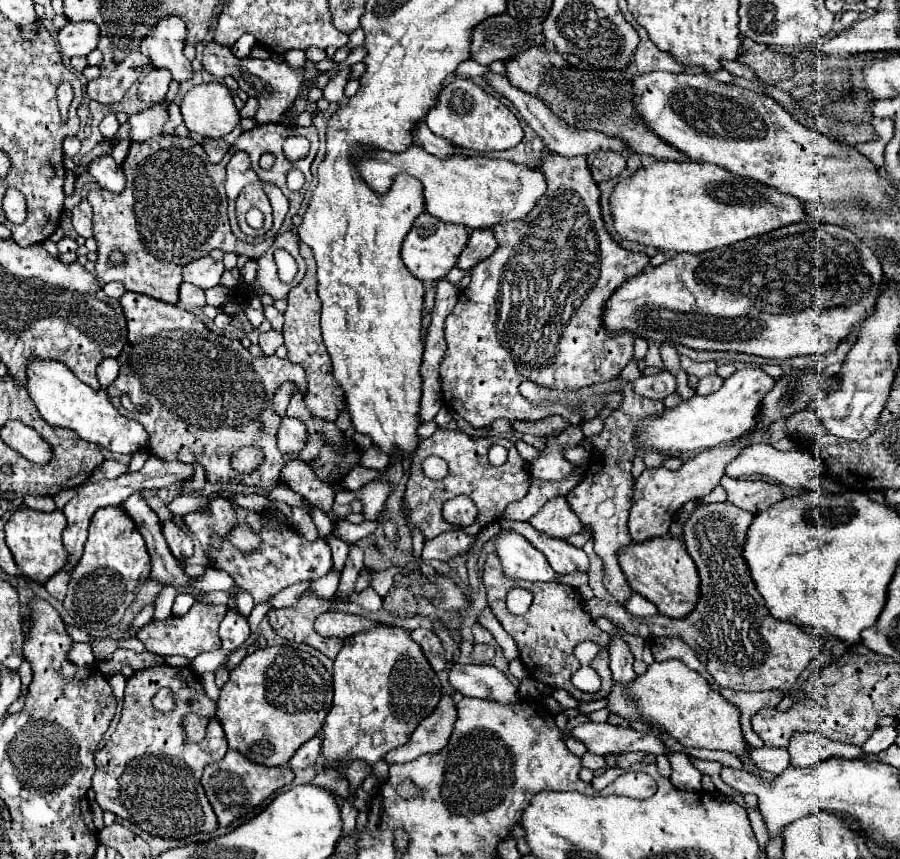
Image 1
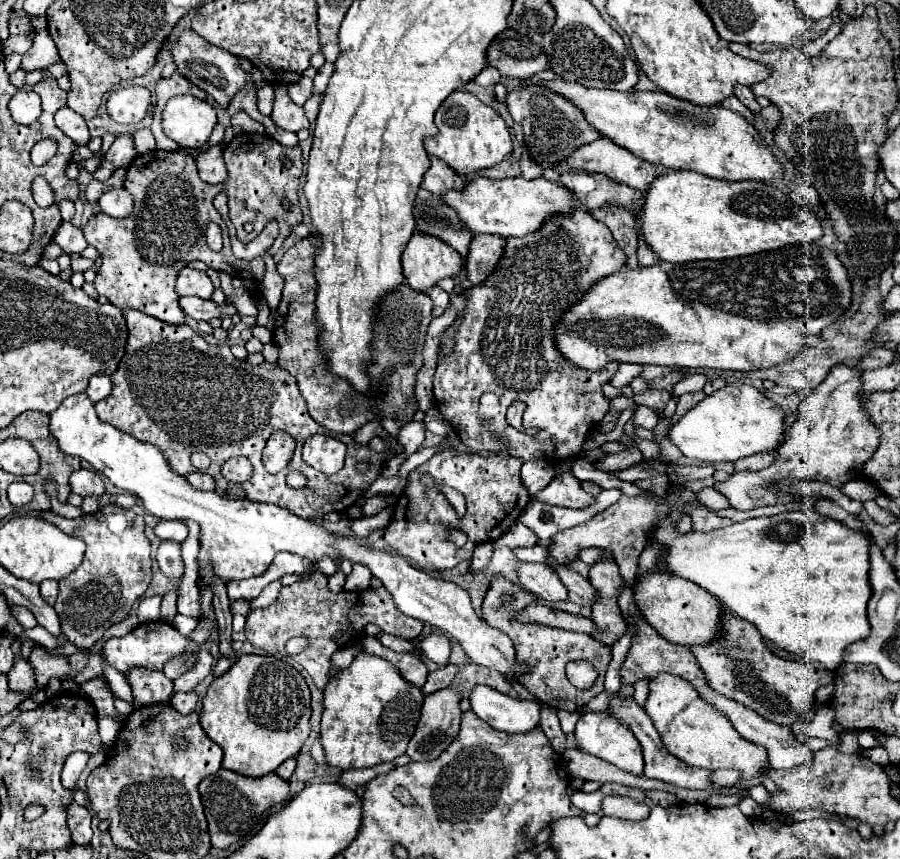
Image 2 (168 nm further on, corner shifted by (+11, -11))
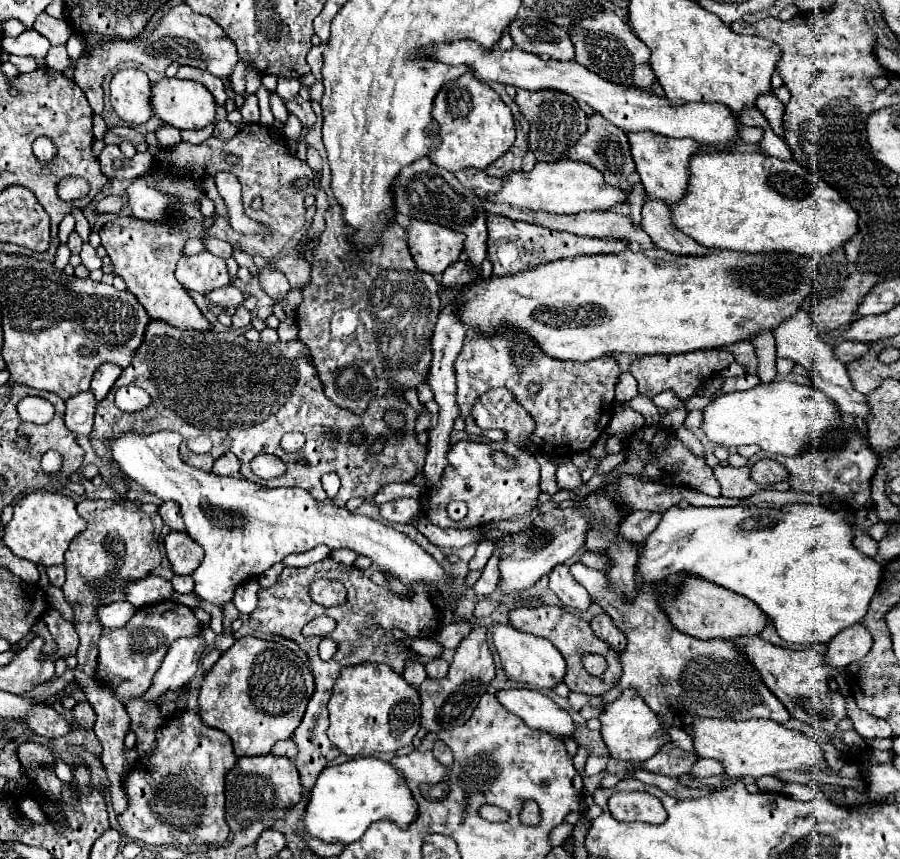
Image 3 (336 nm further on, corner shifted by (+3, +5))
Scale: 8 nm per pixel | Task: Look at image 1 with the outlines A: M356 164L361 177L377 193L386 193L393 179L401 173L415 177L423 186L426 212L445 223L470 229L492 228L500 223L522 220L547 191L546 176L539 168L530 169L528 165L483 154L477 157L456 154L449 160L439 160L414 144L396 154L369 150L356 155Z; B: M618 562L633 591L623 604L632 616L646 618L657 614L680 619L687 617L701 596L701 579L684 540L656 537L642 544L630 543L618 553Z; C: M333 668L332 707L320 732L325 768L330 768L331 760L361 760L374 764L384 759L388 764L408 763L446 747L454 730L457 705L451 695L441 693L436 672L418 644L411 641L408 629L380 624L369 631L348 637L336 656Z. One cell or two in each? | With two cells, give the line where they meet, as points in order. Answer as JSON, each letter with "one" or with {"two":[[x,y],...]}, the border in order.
{"A":"one","B":{"two":[[633,593],[645,596],[659,613]]},"C":{"two":[[443,694],[432,712],[415,727],[409,738],[399,747],[390,750],[383,758]]}}

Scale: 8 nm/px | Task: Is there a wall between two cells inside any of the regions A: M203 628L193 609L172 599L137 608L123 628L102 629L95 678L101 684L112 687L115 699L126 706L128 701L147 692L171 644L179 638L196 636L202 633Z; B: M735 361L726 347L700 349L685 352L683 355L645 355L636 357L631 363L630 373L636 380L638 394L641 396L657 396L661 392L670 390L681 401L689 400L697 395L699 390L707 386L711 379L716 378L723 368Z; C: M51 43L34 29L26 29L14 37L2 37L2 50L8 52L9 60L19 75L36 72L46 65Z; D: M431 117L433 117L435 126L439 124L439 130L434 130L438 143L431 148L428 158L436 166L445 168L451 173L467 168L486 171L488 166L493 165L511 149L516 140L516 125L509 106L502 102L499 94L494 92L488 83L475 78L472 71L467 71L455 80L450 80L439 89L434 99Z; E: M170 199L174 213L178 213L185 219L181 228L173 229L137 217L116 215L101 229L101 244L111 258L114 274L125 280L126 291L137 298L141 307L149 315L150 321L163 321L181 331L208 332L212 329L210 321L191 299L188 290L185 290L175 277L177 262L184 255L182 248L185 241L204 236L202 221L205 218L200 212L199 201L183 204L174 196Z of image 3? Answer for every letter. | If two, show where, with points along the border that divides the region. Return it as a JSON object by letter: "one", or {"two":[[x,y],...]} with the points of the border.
{"A":"one","B":"one","C":{"two":[[10,55],[30,56],[38,66]]},"D":"one","E":"one"}

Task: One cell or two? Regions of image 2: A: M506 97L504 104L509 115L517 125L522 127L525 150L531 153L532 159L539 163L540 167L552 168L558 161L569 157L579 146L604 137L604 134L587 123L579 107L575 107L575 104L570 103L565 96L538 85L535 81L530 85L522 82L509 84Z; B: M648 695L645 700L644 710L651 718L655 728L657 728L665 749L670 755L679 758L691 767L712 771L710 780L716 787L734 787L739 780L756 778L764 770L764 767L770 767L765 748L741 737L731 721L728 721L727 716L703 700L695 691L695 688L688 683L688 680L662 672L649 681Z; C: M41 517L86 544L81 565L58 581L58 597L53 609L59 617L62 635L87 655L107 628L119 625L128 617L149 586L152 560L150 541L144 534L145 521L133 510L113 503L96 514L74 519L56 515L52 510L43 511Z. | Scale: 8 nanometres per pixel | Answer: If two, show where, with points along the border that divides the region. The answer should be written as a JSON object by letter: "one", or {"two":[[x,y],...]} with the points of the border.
{"A":"one","B":{"two":[[712,771],[721,768],[734,768],[741,774],[742,778]]},"C":"one"}

